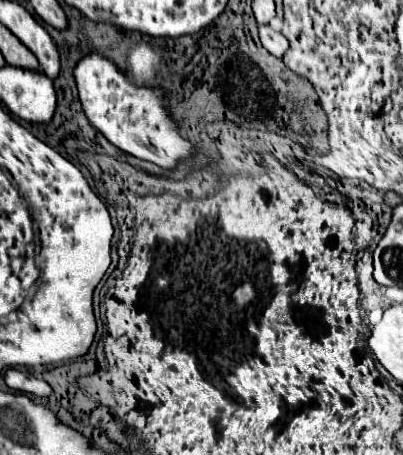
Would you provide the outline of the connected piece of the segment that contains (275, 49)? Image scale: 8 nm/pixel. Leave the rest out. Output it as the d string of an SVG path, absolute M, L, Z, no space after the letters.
M259 26L259 38L261 38L263 46L277 58L281 58L285 54L285 50L289 48L287 38L281 32L273 30L271 26Z

